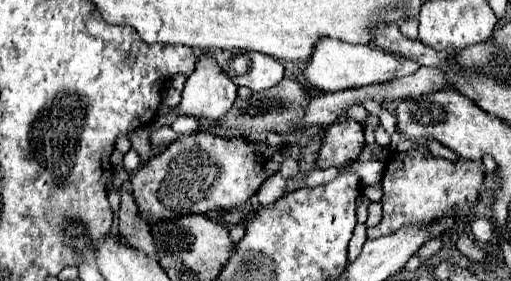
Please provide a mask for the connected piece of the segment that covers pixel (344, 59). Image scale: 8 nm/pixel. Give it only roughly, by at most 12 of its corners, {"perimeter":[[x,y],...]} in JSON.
{"perimeter":[[322,38],[304,68],[320,92],[410,76],[418,62]]}

